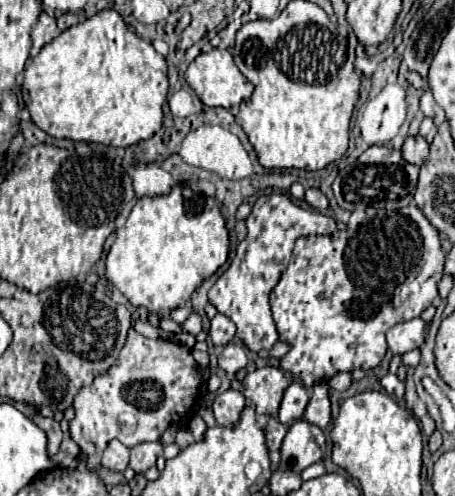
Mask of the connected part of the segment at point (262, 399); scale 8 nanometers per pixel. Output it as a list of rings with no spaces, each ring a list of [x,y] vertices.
[[[262,367],[244,377],[244,395],[256,405],[258,413],[278,415],[278,407],[290,379],[278,367]]]

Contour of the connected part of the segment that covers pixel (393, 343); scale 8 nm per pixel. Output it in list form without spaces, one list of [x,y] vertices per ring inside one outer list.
[[[414,317],[410,321],[402,321],[402,323],[396,323],[394,327],[388,329],[386,333],[386,339],[388,339],[388,349],[394,353],[394,355],[404,355],[416,347],[422,345],[424,337],[424,327],[426,323],[420,319],[420,317]]]

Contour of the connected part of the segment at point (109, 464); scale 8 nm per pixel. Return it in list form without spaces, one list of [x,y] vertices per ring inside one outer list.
[[[112,439],[102,455],[102,467],[114,469],[114,471],[124,471],[128,467],[128,457],[130,457],[130,449],[126,445],[122,445],[120,441]]]

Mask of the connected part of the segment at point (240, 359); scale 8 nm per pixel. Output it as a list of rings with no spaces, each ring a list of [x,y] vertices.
[[[228,343],[222,351],[222,355],[218,357],[218,363],[226,373],[236,373],[236,371],[244,369],[246,363],[248,363],[246,349],[238,343]]]

